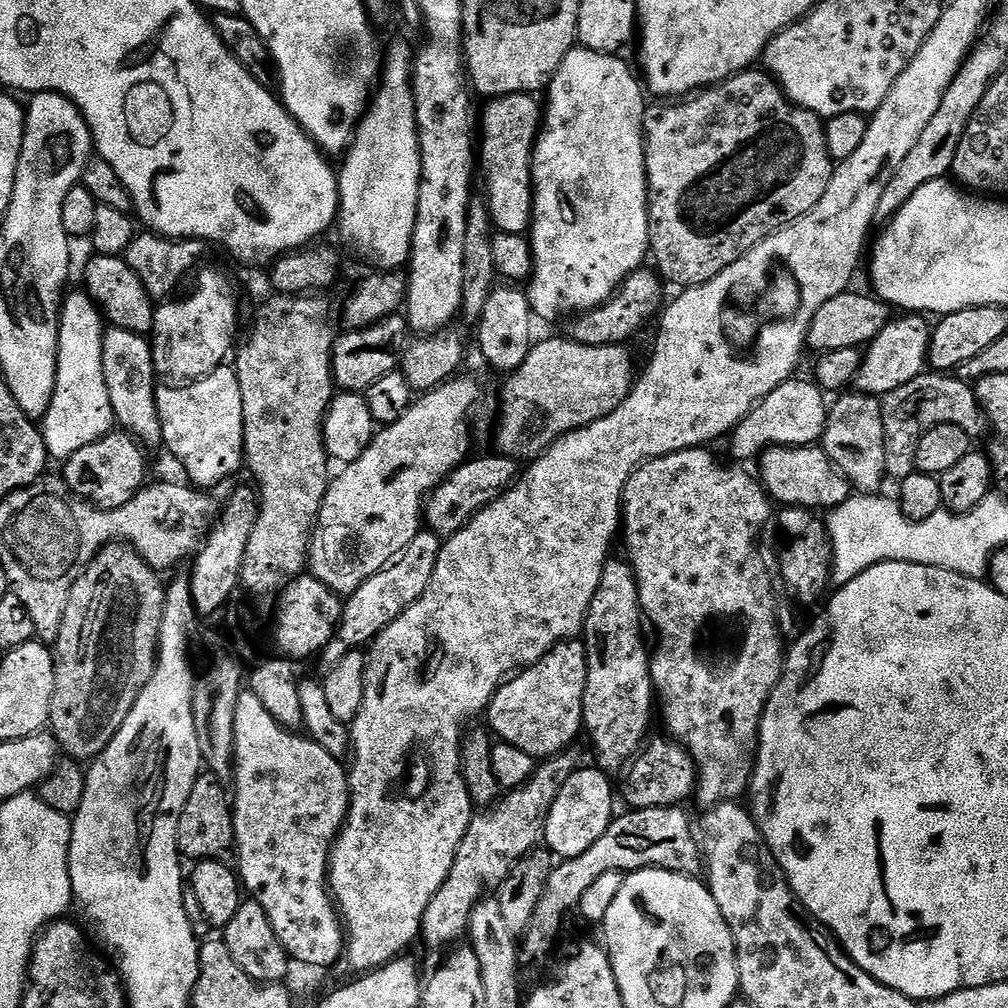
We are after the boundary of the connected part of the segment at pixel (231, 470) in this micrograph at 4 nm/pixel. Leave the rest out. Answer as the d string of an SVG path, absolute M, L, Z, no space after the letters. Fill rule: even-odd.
M221 366L201 380L181 383L179 386L156 389L156 413L160 419L162 444L172 456L180 459L184 472L197 489L212 490L215 484L228 480L239 468L245 467L244 419L242 418L242 386L238 386L235 367Z

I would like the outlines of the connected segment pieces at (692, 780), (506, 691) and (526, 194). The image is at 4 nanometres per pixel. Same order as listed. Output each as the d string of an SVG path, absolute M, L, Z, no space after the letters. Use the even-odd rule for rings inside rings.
M675 739L656 740L636 753L624 776L624 800L629 809L674 808L696 791L696 763L683 744ZM648 748L648 749L647 749ZM628 772L628 773L627 773Z
M583 643L557 644L538 663L529 664L501 683L486 709L487 727L503 743L533 758L557 756L571 749L568 747L575 742L576 735L582 732L587 673Z
M513 94L498 96L487 101L484 108L484 137L478 140L478 164L484 167L484 184L488 187L486 203L492 223L501 232L524 234L532 222L532 147L542 123L542 104L535 95Z

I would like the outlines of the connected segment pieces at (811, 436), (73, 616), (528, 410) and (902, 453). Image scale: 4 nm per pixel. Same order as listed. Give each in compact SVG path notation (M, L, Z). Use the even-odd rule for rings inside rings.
M811 379L787 380L778 390L766 394L766 398L753 408L750 415L730 434L733 461L755 461L770 446L778 448L807 448L815 445L824 435L828 421L829 401L825 393Z
M113 542L104 547L100 553L93 558L80 577L74 582L70 590L70 598L66 602L66 610L62 618L60 632L56 636L54 645L54 655L56 657L56 673L54 674L54 694L50 702L50 714L48 715L47 727L51 729L56 738L56 743L62 749L65 757L77 762L91 762L97 756L101 756L106 750L106 746L118 734L122 722L126 722L126 714L134 706L138 694L150 682L150 678L156 669L156 653L160 651L160 627L164 614L164 593L166 591L165 581L160 581L161 573L145 562L134 549L129 548L123 542Z
M560 336L537 339L526 354L526 362L505 379L508 381L500 392L500 425L496 428L499 455L531 462L567 432L618 410L634 383L632 356L626 349L624 344L582 346Z
M925 371L923 376L914 378L914 382L906 382L906 386L898 386L898 390L882 397L880 405L884 423L886 473L891 479L893 476L896 482L906 479L914 471L916 447L926 430L949 424L962 426L962 430L966 430L966 434L973 438L979 438L984 428L986 432L986 421L980 411L975 387L969 381L960 380L955 374Z

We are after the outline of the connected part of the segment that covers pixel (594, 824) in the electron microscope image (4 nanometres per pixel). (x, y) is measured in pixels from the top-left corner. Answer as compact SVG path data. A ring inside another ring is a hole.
M577 767L567 782L562 786L558 798L554 798L554 806L550 806L550 814L546 818L543 843L553 857L569 860L582 854L606 834L612 825L612 784L609 773L599 767Z

